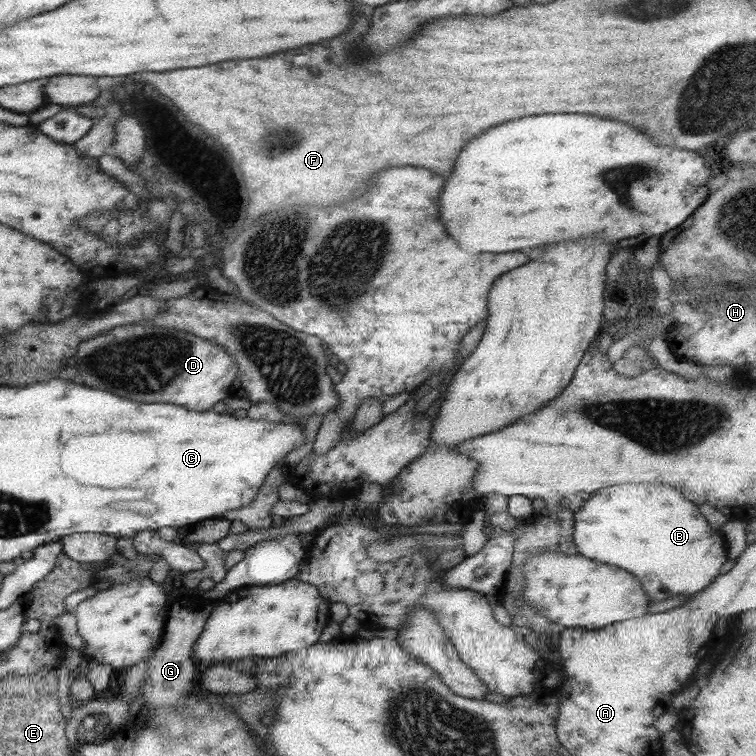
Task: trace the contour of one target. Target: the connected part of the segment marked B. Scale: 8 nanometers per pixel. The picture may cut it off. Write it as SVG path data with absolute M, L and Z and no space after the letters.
M619 484L619 486L603 488L599 492L595 492L583 506L579 507L579 511L573 514L573 521L574 531L572 538L578 554L595 562L621 568L629 572L629 574L632 574L641 583L642 589L646 594L647 602L651 603L677 595L685 595L691 598L696 592L703 590L708 584L713 582L713 579L719 575L721 564L727 559L724 538L719 531L707 526L705 518L698 512L695 504L687 501L687 499L683 500L683 497L681 497L681 494L677 490L673 490L671 486L663 486L663 484Z

